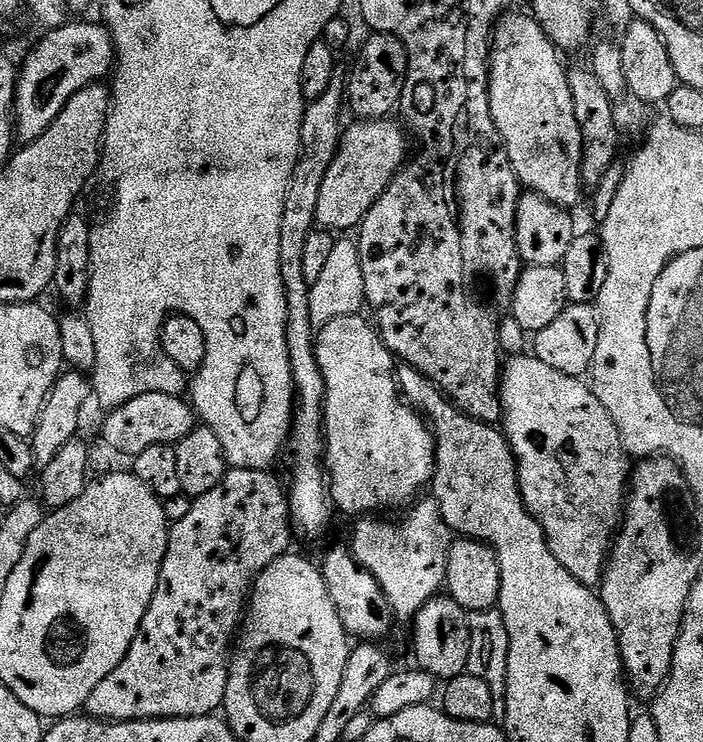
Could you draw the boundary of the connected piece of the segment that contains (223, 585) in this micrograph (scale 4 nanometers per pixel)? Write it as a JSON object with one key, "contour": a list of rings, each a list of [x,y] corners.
{"contour":[[[232,468],[225,471],[222,482],[218,482],[218,486],[214,486],[214,490],[210,490],[208,494],[195,497],[190,506],[190,514],[186,514],[186,518],[175,521],[171,525],[166,554],[160,567],[158,586],[154,590],[154,598],[142,618],[140,629],[132,640],[132,645],[126,654],[126,658],[122,658],[122,662],[118,667],[102,682],[98,682],[94,694],[90,694],[86,705],[87,715],[109,722],[119,722],[121,720],[169,720],[175,716],[213,715],[224,703],[230,663],[230,645],[241,627],[242,617],[246,612],[246,601],[250,596],[250,589],[256,577],[266,570],[266,566],[270,566],[270,562],[274,562],[278,557],[285,555],[289,551],[288,543],[291,540],[294,540],[294,533],[292,521],[288,514],[288,497],[282,484],[280,488],[279,482],[268,472],[246,470],[245,468]]]}

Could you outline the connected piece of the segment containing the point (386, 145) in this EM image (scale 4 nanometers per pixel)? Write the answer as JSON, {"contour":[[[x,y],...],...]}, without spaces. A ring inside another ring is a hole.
{"contour":[[[392,118],[360,120],[343,129],[340,148],[330,162],[330,170],[326,170],[326,178],[322,178],[322,191],[318,194],[316,224],[321,229],[333,234],[347,233],[344,232],[347,228],[355,229],[364,221],[370,206],[380,199],[386,185],[404,167],[409,155],[409,137],[394,121]]]}

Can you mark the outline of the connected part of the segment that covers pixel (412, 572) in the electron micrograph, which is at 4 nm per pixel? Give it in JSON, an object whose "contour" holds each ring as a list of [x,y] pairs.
{"contour":[[[427,499],[413,503],[397,524],[380,520],[384,518],[360,518],[352,532],[352,555],[380,583],[397,621],[411,621],[416,611],[446,584],[450,540],[444,535],[449,535],[450,530],[444,525],[435,499]]]}

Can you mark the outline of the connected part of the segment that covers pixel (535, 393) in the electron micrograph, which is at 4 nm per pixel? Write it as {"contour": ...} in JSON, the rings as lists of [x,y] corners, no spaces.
{"contour":[[[535,354],[511,357],[503,365],[500,374],[500,407],[502,409],[502,431],[509,447],[512,448],[512,455],[515,457],[516,478],[520,488],[520,497],[526,510],[535,518],[538,526],[542,526],[554,558],[558,558],[558,562],[562,562],[562,566],[566,566],[566,570],[570,570],[570,574],[574,578],[578,578],[580,584],[595,589],[599,585],[600,579],[604,577],[604,566],[608,562],[610,549],[614,544],[614,533],[622,520],[622,509],[626,504],[626,489],[630,479],[629,457],[626,455],[625,446],[620,441],[620,435],[610,414],[604,409],[602,402],[598,402],[591,387],[583,379],[562,374],[558,370],[554,370],[554,366],[546,366],[546,362],[542,362]]]}

